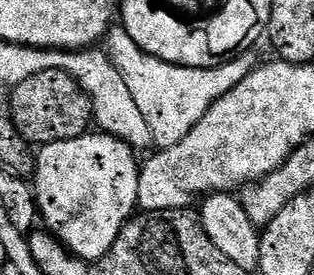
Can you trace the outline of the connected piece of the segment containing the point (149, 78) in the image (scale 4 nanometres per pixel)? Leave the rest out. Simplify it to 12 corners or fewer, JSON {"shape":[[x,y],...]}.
{"shape":[[120,23],[104,52],[159,150],[180,143],[260,64],[211,69],[144,52]]}

